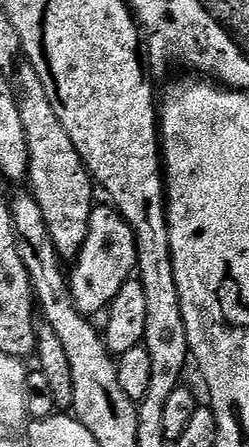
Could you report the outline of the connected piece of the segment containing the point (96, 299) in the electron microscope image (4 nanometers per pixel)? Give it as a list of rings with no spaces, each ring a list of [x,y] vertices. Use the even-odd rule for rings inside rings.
[[[95,204],[88,219],[88,239],[72,263],[74,270],[71,268],[68,273],[76,308],[87,315],[101,314],[109,309],[110,301],[116,299],[120,287],[124,287],[124,283],[135,276],[137,267],[138,252],[132,227],[113,205]]]

